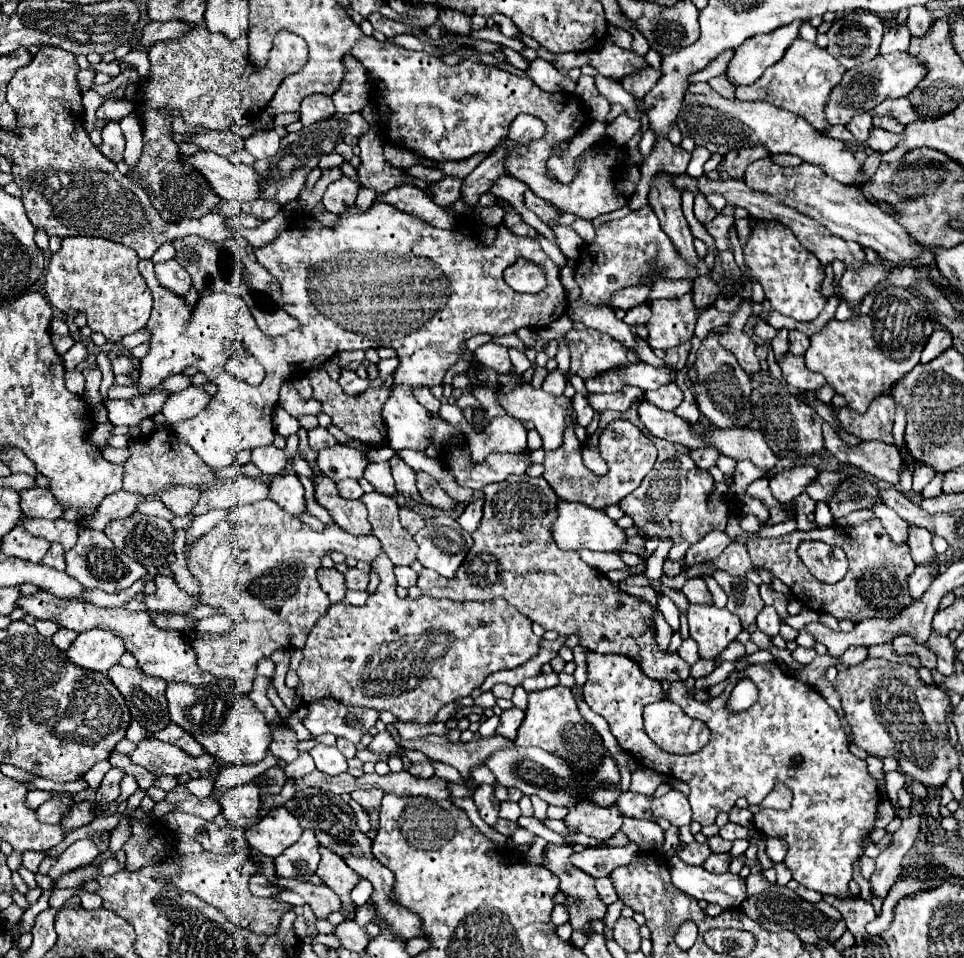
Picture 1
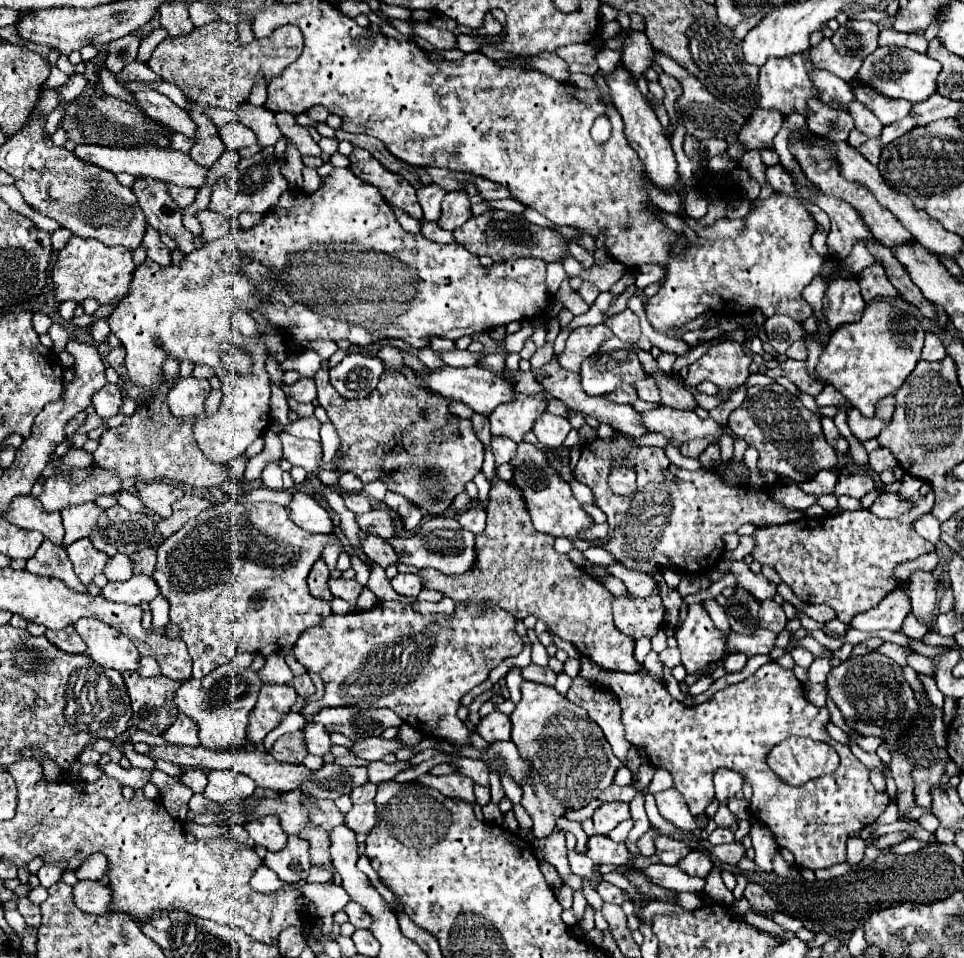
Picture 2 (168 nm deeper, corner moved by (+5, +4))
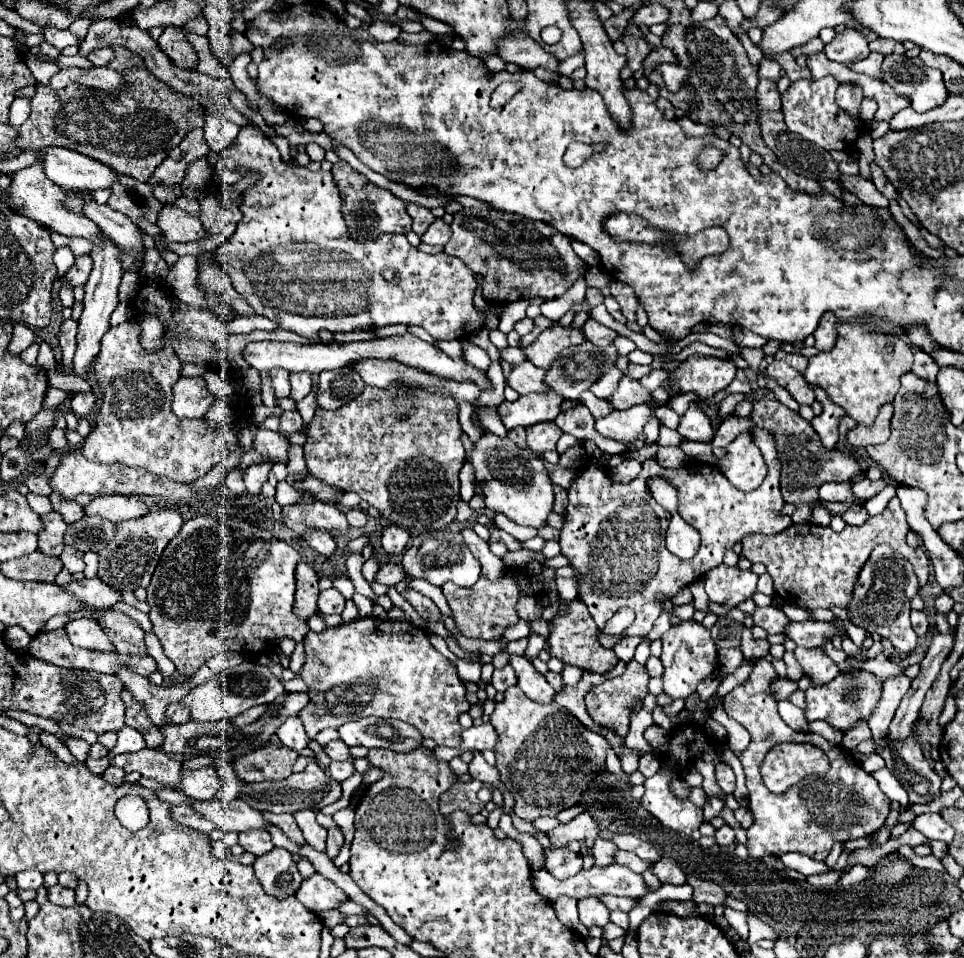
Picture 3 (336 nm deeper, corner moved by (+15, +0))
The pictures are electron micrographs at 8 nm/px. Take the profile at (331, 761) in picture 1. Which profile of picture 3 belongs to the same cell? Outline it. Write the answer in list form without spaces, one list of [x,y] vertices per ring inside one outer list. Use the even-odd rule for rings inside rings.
[[[296,716],[286,718],[286,722],[276,730],[276,736],[278,736],[278,740],[280,740],[284,746],[288,746],[288,748],[292,748],[292,750],[296,750],[296,752],[304,750],[304,748],[310,744],[310,738],[306,736],[300,718],[296,718]]]

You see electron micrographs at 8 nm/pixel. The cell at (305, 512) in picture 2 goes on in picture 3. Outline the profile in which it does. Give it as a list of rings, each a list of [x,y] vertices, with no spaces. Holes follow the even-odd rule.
[[[310,528],[302,538],[310,548],[314,548],[322,556],[332,556],[338,550],[330,532],[320,532],[316,528]]]

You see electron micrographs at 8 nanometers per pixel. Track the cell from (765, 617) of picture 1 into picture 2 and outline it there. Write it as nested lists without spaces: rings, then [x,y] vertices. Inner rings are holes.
[[[774,600],[760,602],[760,628],[772,630],[772,632],[782,632],[786,622],[788,622],[788,618],[780,604],[776,604]]]

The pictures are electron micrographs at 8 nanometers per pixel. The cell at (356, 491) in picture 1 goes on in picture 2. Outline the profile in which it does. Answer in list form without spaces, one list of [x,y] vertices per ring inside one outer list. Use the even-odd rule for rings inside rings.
[[[350,492],[344,496],[344,502],[346,502],[346,508],[352,510],[354,514],[364,514],[364,512],[370,512],[372,510],[372,504],[368,500],[368,496],[360,494],[360,492]]]

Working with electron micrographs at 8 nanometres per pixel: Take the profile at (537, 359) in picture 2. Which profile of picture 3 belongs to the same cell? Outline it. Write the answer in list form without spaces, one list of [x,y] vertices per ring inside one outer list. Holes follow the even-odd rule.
[[[508,346],[508,350],[500,352],[500,356],[502,356],[502,360],[506,360],[510,364],[520,364],[522,360],[528,360],[520,348],[510,348],[510,346]]]

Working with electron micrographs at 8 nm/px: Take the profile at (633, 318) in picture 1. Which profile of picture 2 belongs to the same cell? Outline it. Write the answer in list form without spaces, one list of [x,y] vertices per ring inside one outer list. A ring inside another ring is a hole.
[[[624,310],[618,316],[612,316],[606,320],[606,326],[614,332],[614,336],[618,336],[622,342],[638,342],[640,338],[640,322],[638,316],[632,310]]]

